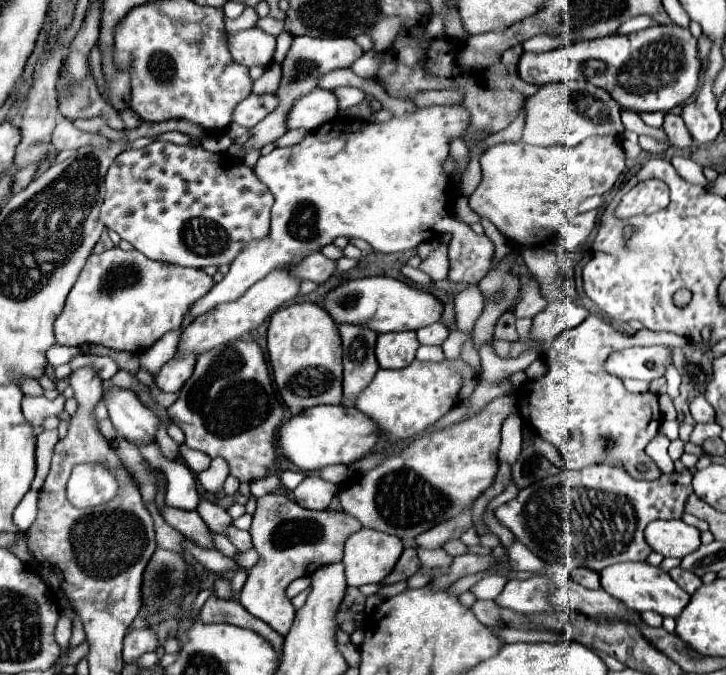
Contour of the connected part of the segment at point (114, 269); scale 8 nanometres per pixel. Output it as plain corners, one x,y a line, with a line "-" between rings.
111,248
111,250
105,250
103,254
91,254
75,286
67,296
63,312
55,320
57,344
61,346
101,344
111,350
125,350
125,352
139,354
149,346
153,346
165,332
179,328
187,310
199,298
203,298
213,286
215,286
215,280
201,270
165,264
165,262
153,262
137,250
125,252
121,248

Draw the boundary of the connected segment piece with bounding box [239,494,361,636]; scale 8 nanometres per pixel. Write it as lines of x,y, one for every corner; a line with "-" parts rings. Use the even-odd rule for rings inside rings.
285,494
263,496
257,500
253,524
249,528
253,548
259,554
259,562
249,570
249,578
239,594
239,602
253,616
261,618
281,636
285,636
295,618
295,608
285,594
287,586
295,578
311,576
319,566
339,562
343,558
345,540
359,528
361,522
347,512
307,510
289,500

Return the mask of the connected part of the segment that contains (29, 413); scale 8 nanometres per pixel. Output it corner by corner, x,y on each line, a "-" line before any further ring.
62,394
57,397
57,400
47,400
45,396
41,396
41,398
25,396
23,414
29,420
29,424
41,426
45,422
45,418
49,418
49,416
59,418
61,412
64,411
65,402
66,398

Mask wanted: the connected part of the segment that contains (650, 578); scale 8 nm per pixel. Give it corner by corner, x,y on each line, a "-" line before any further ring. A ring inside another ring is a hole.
621,562
605,568
601,572
601,586
613,598
621,600
627,610
637,614
651,610
661,616
677,618
691,598
675,580
671,580
671,576
665,570
661,570
659,566
651,566
647,562

